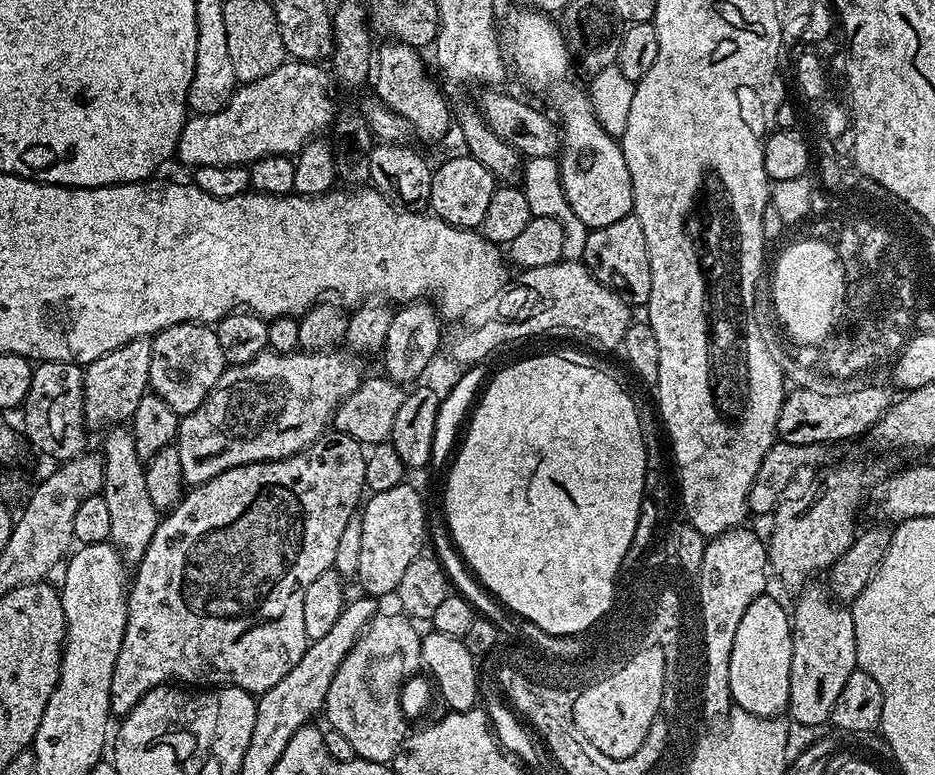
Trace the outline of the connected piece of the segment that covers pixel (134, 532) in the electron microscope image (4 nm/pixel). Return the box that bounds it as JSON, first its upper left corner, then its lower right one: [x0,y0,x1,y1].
[102,426,161,566]

